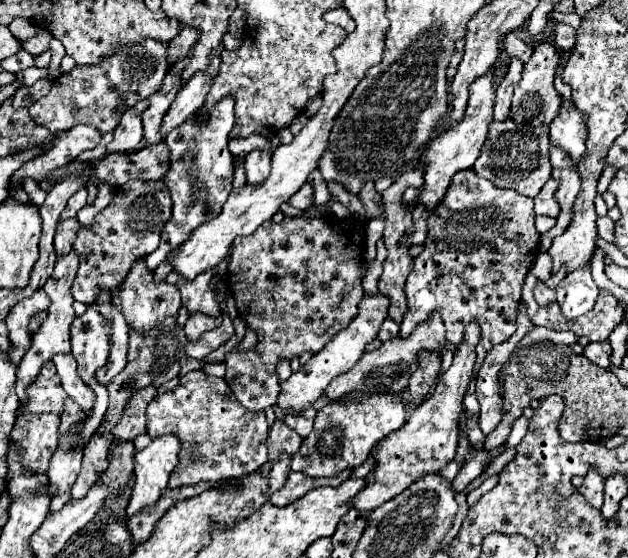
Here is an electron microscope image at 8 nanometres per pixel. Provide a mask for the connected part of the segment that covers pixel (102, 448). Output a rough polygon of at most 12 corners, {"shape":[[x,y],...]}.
{"shape":[[91,436],[71,498],[83,498],[107,470],[111,442]]}

